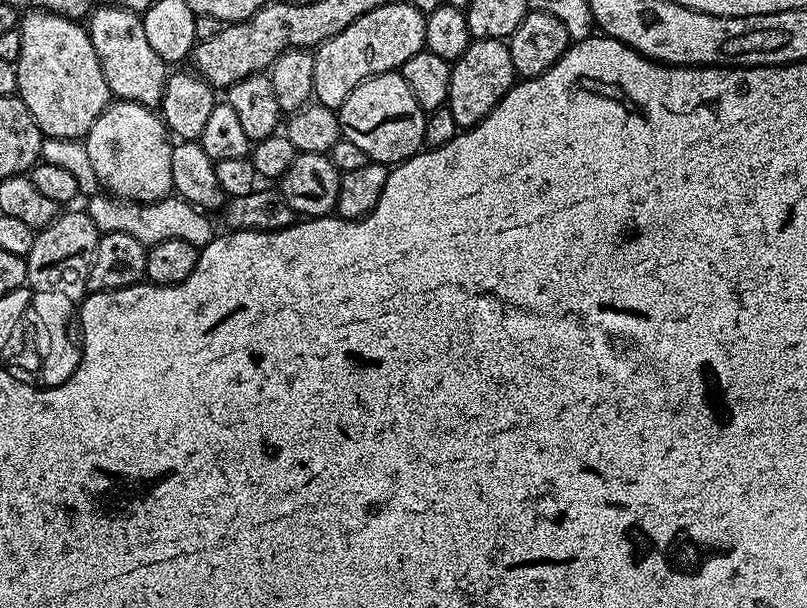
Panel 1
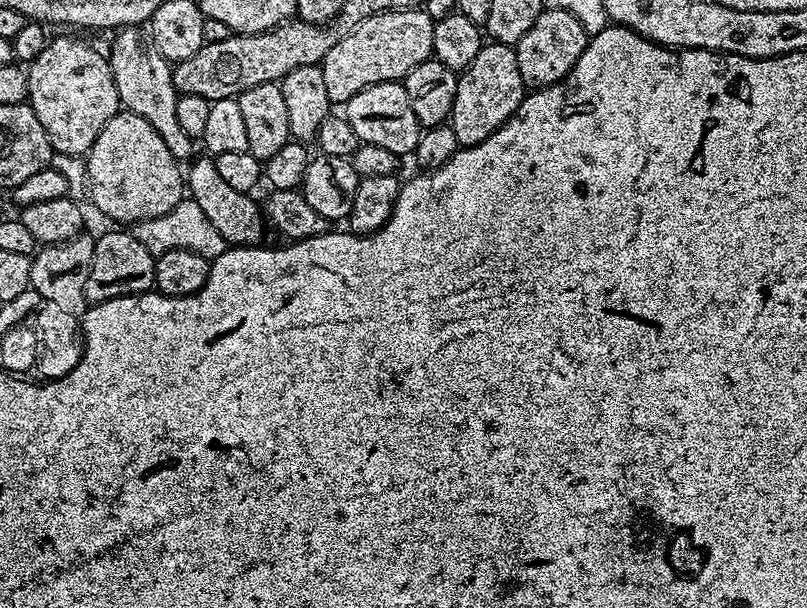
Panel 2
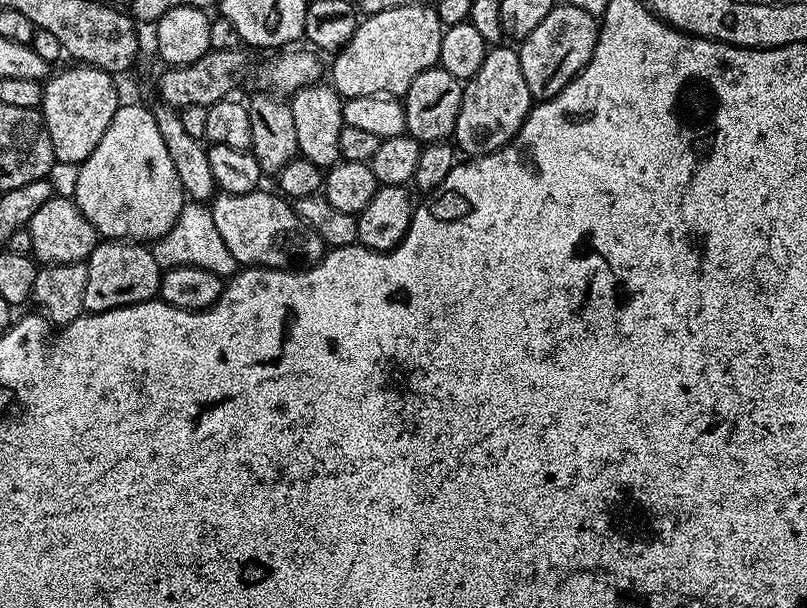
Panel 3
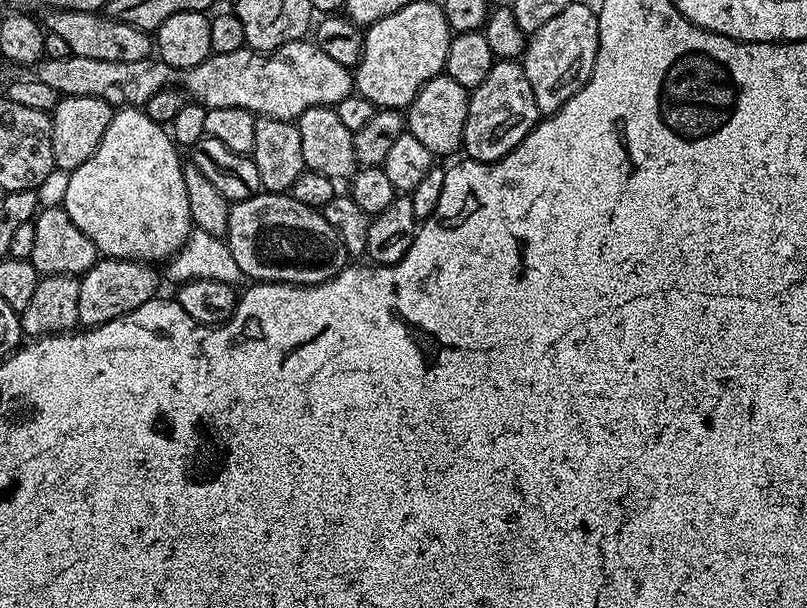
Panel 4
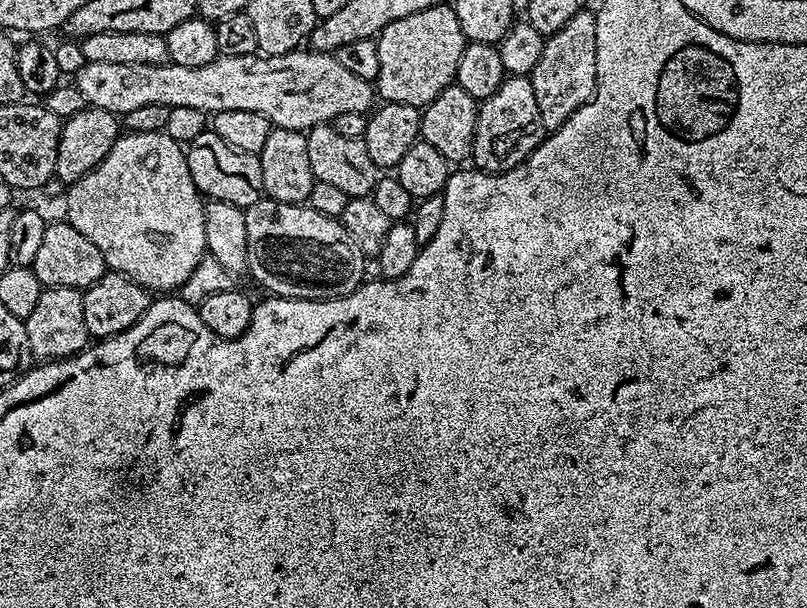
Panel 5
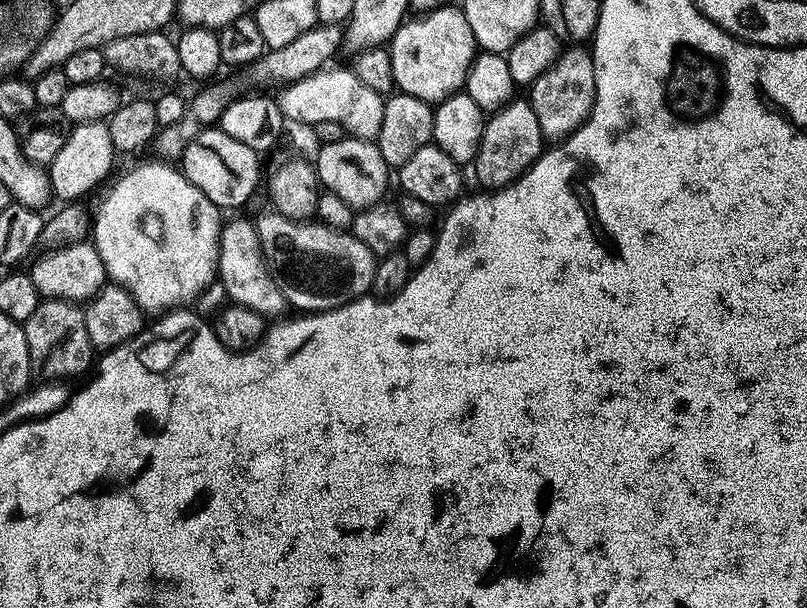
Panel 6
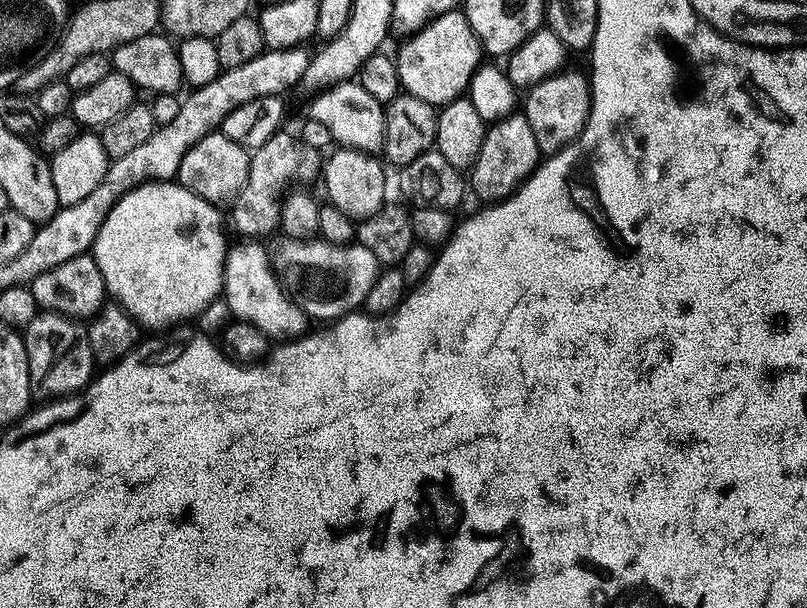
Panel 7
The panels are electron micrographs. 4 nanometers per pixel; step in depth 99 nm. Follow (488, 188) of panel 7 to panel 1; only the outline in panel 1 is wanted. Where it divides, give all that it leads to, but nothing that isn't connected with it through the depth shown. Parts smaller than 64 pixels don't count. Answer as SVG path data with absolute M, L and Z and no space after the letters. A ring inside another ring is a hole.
M473 40L468 48L452 64L450 94L447 107L454 114L457 129L473 128L482 118L502 102L504 95L517 83L514 62L510 58L507 43L502 40Z

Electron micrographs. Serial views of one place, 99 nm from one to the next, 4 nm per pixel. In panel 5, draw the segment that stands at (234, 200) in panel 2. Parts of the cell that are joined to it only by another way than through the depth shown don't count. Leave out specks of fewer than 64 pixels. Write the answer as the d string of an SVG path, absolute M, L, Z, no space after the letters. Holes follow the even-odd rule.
M262 199L254 206L244 209L246 220L246 272L273 296L289 296L295 300L332 300L336 296L345 296L350 283L361 279L360 271L366 264L365 257L352 243L352 233L333 217L318 214L318 210L303 204L283 204L277 200Z

